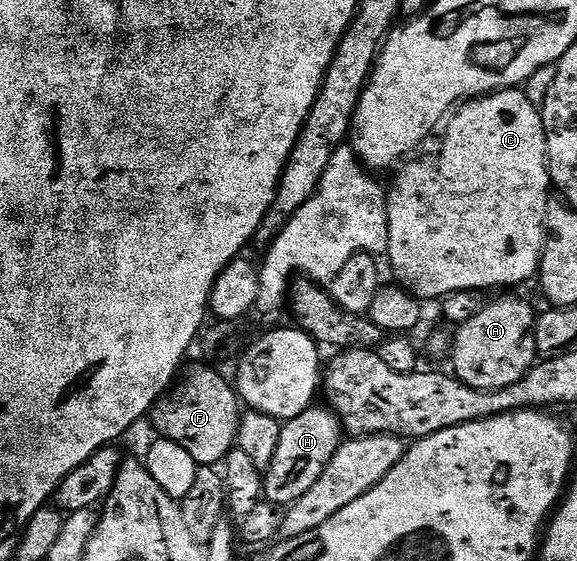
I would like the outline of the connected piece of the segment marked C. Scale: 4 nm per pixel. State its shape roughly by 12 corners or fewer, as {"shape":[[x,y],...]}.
{"shape":[[458,107],[389,190],[385,251],[420,300],[539,273],[540,107]]}

